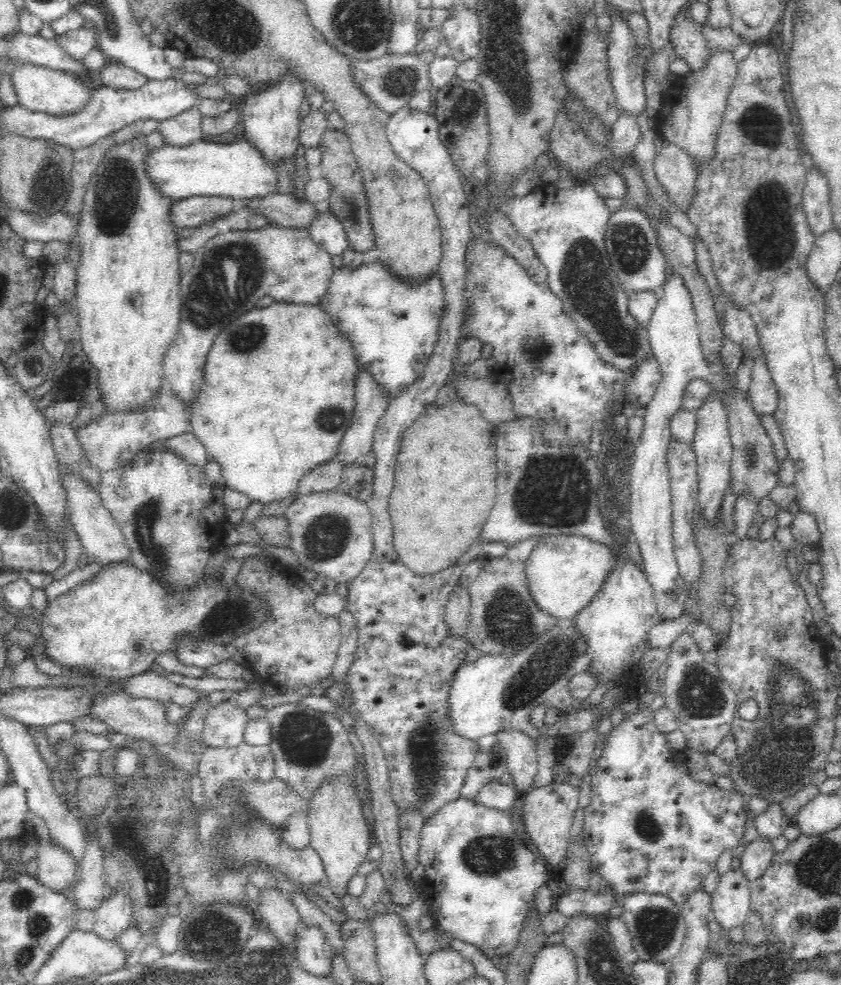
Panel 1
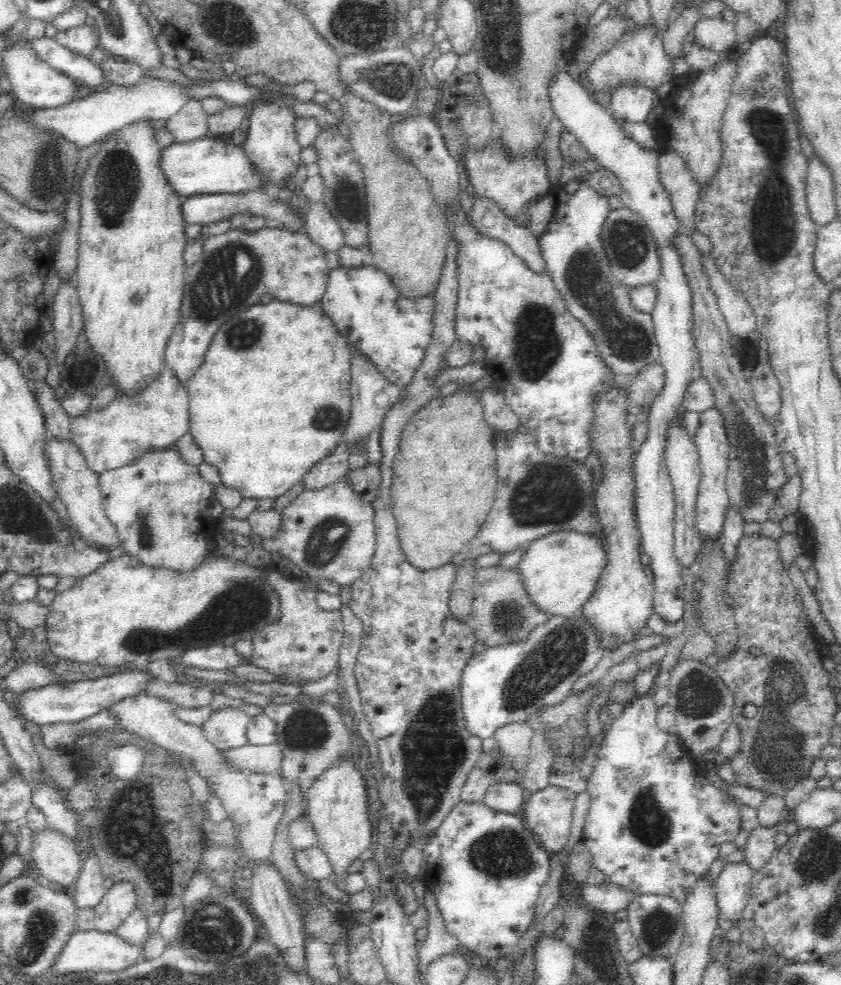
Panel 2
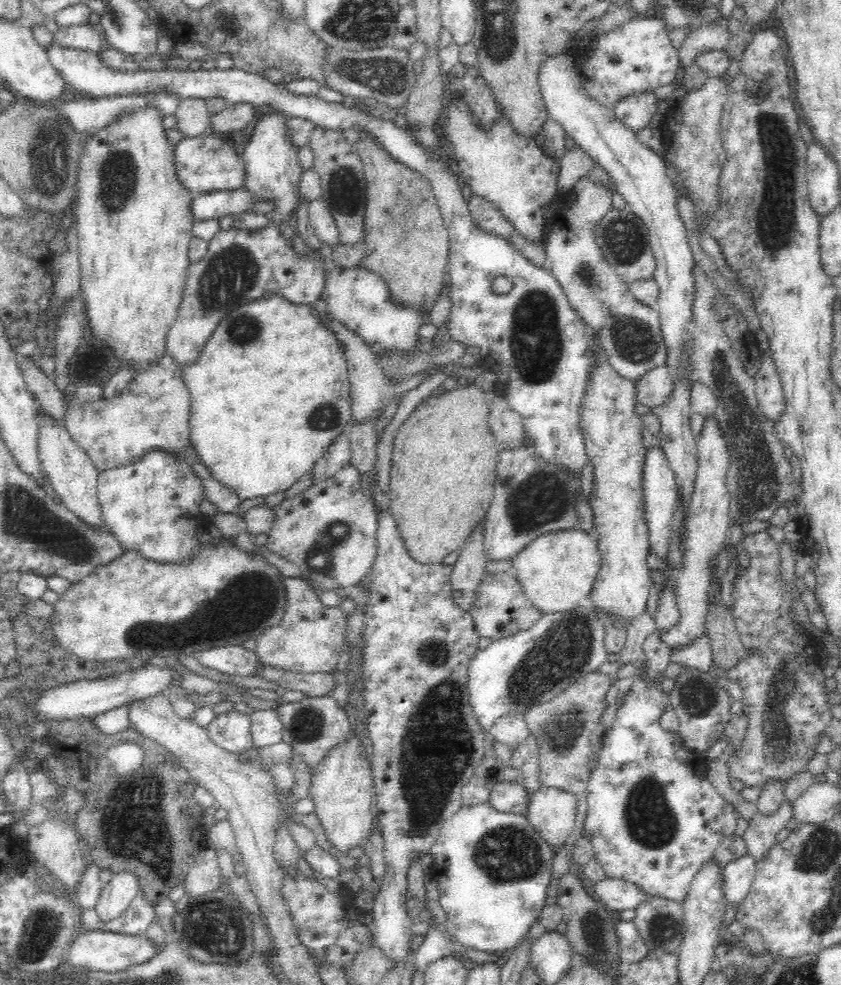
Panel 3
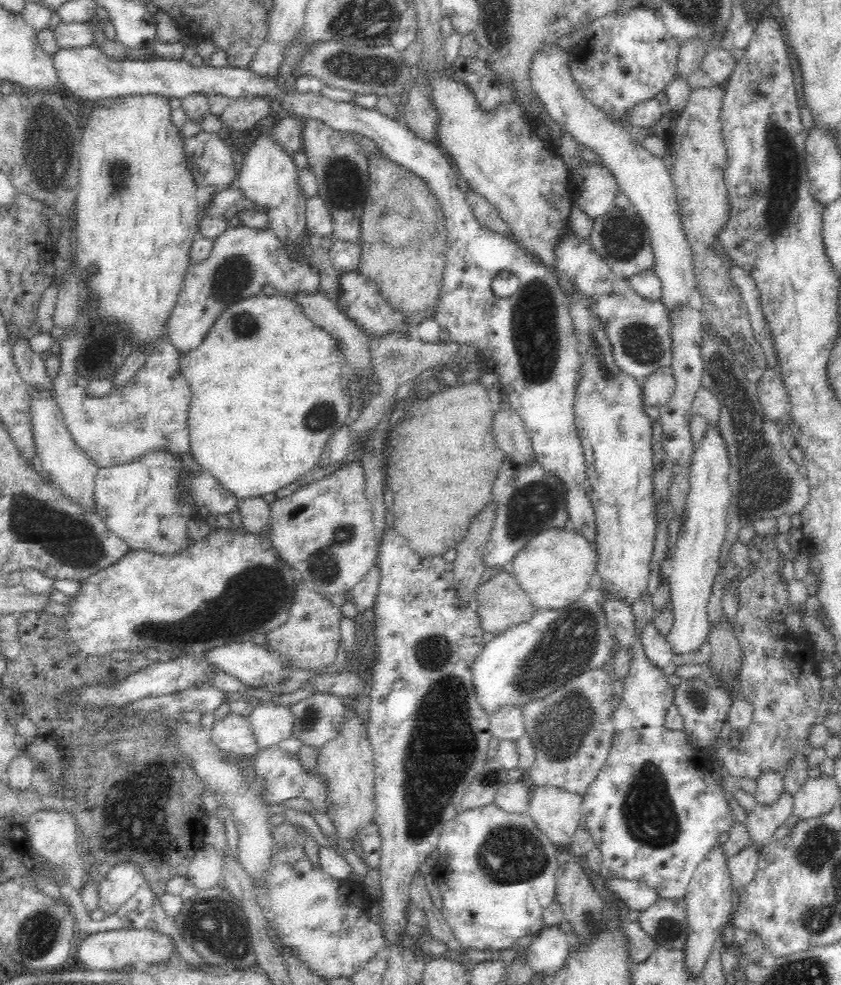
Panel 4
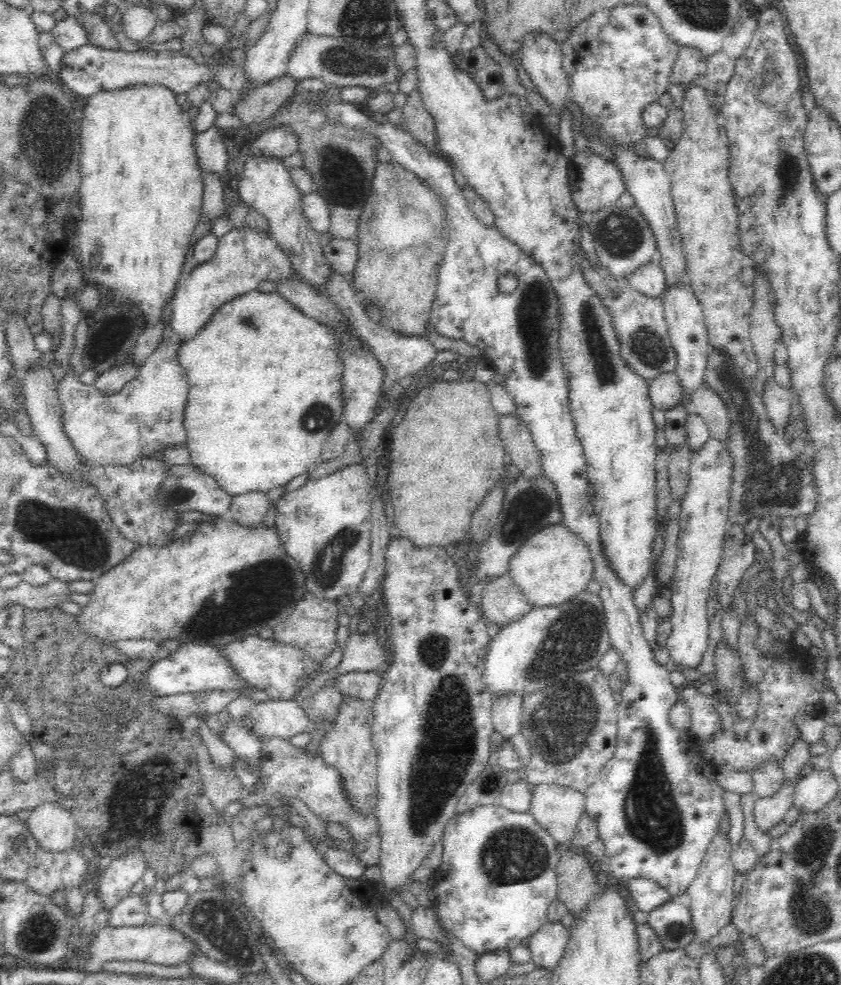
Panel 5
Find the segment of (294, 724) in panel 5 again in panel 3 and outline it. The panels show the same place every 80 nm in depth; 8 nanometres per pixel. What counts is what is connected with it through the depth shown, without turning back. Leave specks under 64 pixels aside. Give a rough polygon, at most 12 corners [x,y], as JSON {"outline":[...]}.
{"outline":[[254,709],[249,719],[253,749],[282,741],[278,709]]}

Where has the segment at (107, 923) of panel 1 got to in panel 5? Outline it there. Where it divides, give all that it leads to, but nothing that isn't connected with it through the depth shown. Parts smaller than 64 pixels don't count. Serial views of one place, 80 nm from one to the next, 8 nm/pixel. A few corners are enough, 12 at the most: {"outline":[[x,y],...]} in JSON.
{"outline":[[140,850],[114,858],[96,881],[105,912],[142,880]]}

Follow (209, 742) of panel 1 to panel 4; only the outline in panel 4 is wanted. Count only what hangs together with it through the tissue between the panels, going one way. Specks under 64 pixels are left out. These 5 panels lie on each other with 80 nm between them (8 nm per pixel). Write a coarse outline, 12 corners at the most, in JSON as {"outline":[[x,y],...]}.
{"outline":[[229,713],[209,731],[234,756],[255,759],[258,741],[244,716]]}

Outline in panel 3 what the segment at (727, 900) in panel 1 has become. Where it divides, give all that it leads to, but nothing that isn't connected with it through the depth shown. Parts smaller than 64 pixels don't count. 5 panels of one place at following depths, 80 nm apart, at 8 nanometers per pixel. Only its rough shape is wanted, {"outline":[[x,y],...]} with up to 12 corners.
{"outline":[[744,854],[723,870],[728,906],[736,907],[751,887],[757,861]]}

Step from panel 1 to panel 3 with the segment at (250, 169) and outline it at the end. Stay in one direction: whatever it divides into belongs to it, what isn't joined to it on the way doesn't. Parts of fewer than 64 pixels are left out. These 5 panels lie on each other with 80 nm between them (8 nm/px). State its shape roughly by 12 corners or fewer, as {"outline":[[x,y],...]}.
{"outline":[[215,133],[176,144],[192,192],[243,186],[243,159]]}

